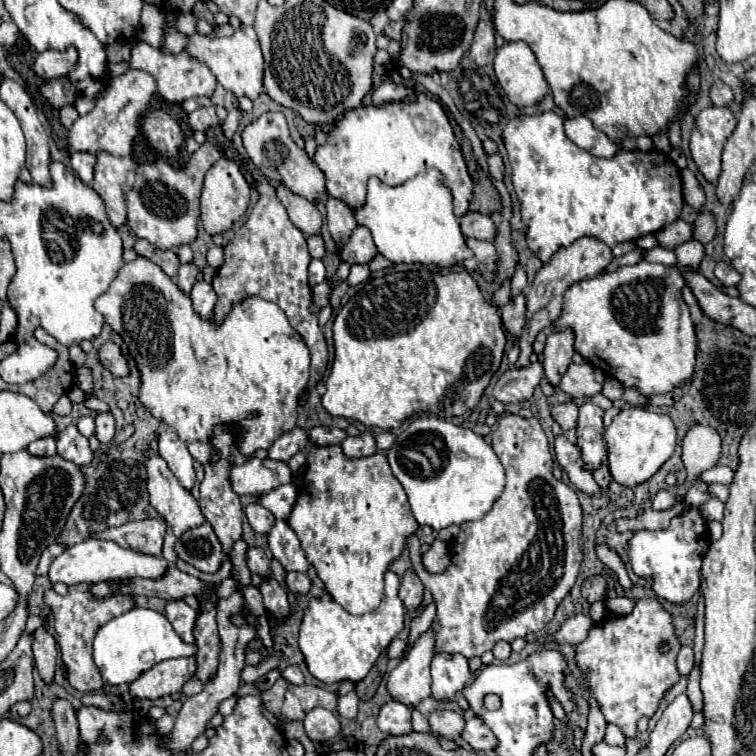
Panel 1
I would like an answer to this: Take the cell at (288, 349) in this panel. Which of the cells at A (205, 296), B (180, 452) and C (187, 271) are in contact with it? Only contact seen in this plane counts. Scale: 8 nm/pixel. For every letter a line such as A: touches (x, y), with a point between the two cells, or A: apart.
A: touches (196, 312)
B: touches (177, 435)
C: touches (180, 289)

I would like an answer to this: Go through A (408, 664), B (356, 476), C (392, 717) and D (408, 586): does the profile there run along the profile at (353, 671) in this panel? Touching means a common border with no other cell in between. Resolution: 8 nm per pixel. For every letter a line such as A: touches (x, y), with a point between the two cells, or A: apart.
A: apart
B: touches (365, 612)
C: apart
D: touches (399, 596)

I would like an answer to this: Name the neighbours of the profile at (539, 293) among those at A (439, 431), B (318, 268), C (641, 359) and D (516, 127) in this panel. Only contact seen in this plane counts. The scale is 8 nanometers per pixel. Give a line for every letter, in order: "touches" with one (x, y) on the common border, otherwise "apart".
A: apart
B: apart
C: touches (566, 291)
D: touches (576, 240)

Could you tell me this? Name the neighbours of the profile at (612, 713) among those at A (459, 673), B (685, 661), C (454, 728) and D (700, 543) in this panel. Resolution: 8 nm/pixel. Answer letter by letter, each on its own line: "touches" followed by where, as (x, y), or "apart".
A: apart
B: touches (676, 663)
C: apart
D: touches (659, 599)

